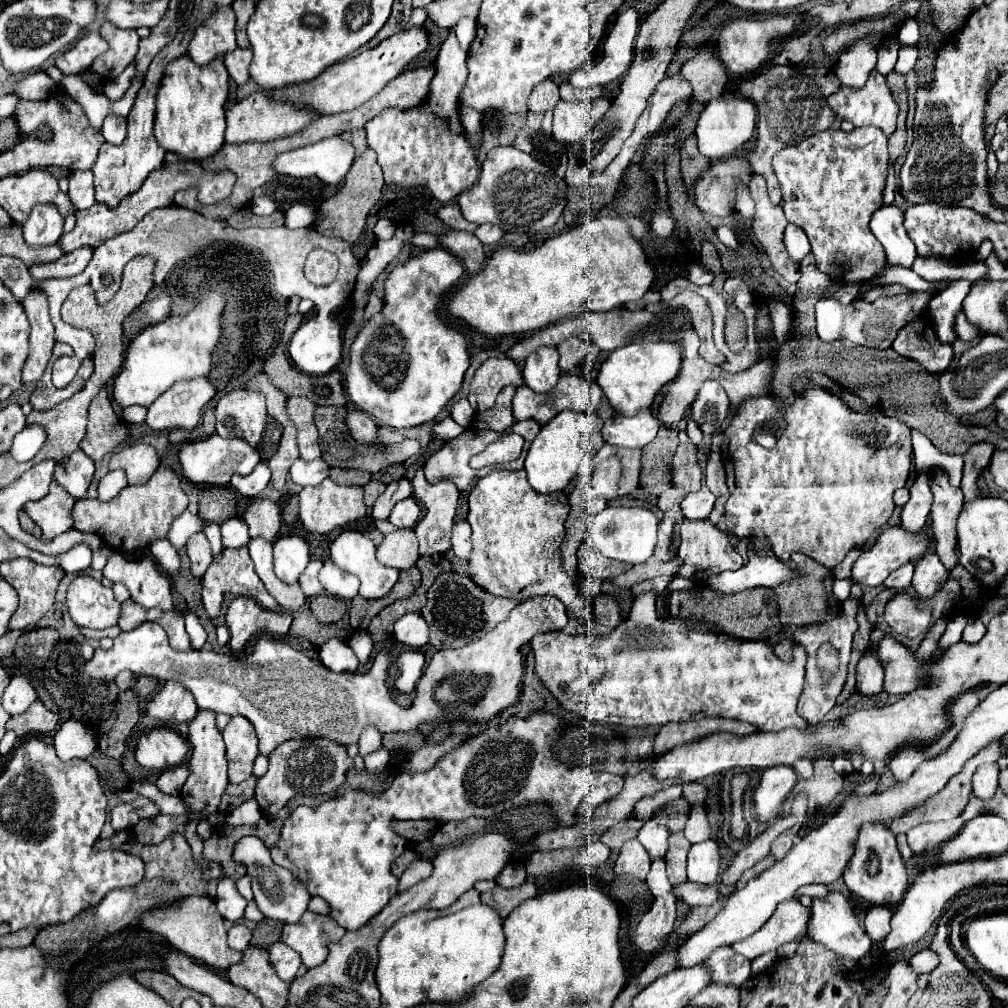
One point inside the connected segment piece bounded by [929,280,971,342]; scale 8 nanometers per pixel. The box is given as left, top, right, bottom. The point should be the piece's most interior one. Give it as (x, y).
(944, 307)

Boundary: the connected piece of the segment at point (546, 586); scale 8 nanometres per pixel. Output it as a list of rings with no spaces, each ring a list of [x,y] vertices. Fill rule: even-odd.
[[[493,470],[481,478],[469,494],[469,524],[473,528],[473,556],[469,560],[471,578],[495,596],[533,598],[551,594],[565,602],[571,614],[577,614],[593,628],[593,614],[587,608],[581,590],[561,572],[559,544],[565,538],[565,518],[569,502],[563,492],[539,494],[529,488],[523,470]]]

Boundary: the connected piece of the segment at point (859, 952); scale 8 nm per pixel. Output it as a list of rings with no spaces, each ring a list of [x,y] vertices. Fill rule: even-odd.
[[[829,892],[829,896],[825,900],[813,898],[811,914],[813,914],[813,920],[809,924],[809,938],[823,944],[827,950],[835,952],[839,958],[861,960],[869,952],[871,940],[867,936],[867,932],[859,926],[857,916],[853,914],[851,906],[847,904],[847,900],[839,892]]]

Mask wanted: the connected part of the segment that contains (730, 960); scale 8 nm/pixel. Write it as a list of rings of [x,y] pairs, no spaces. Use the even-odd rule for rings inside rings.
[[[731,946],[717,948],[705,962],[713,972],[715,984],[741,986],[745,980],[749,980],[749,974],[751,974],[749,964],[751,962],[745,960],[745,956],[737,954]]]

